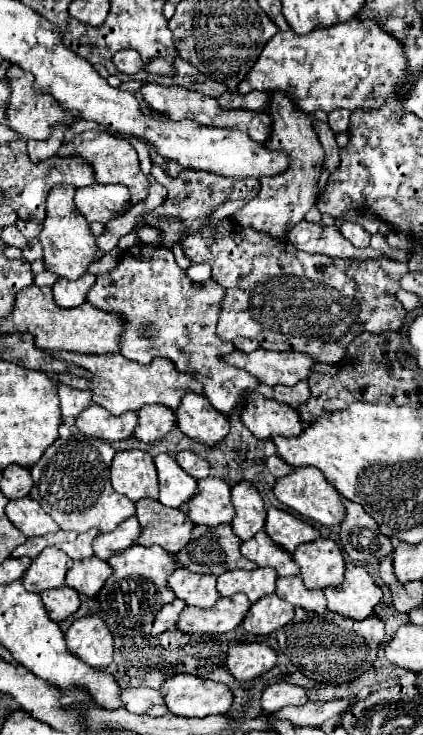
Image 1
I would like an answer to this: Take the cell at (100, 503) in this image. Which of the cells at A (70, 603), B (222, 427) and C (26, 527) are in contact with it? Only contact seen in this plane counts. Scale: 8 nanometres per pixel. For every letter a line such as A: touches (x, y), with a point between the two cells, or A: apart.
A: apart
B: apart
C: touches (45, 511)

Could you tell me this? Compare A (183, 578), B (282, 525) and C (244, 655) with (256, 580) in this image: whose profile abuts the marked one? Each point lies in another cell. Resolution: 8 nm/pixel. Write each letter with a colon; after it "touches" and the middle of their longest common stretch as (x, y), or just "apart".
A: touches (217, 587)
B: apart
C: apart

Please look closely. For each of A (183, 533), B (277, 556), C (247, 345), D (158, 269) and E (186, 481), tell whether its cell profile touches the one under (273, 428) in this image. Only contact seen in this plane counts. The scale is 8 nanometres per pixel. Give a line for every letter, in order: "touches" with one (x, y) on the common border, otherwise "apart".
A: apart
B: apart
C: apart
D: touches (246, 394)
E: apart

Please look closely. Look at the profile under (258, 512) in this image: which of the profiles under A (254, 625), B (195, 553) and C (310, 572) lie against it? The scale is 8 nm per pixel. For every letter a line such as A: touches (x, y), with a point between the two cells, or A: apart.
A: apart
B: touches (235, 533)
C: apart

